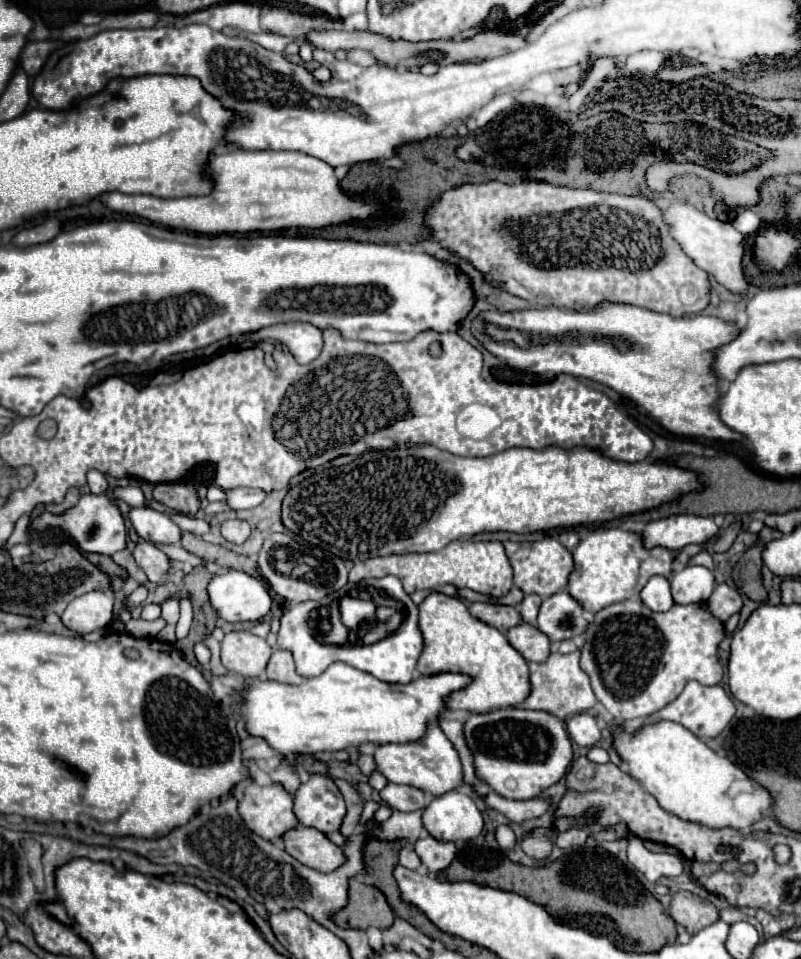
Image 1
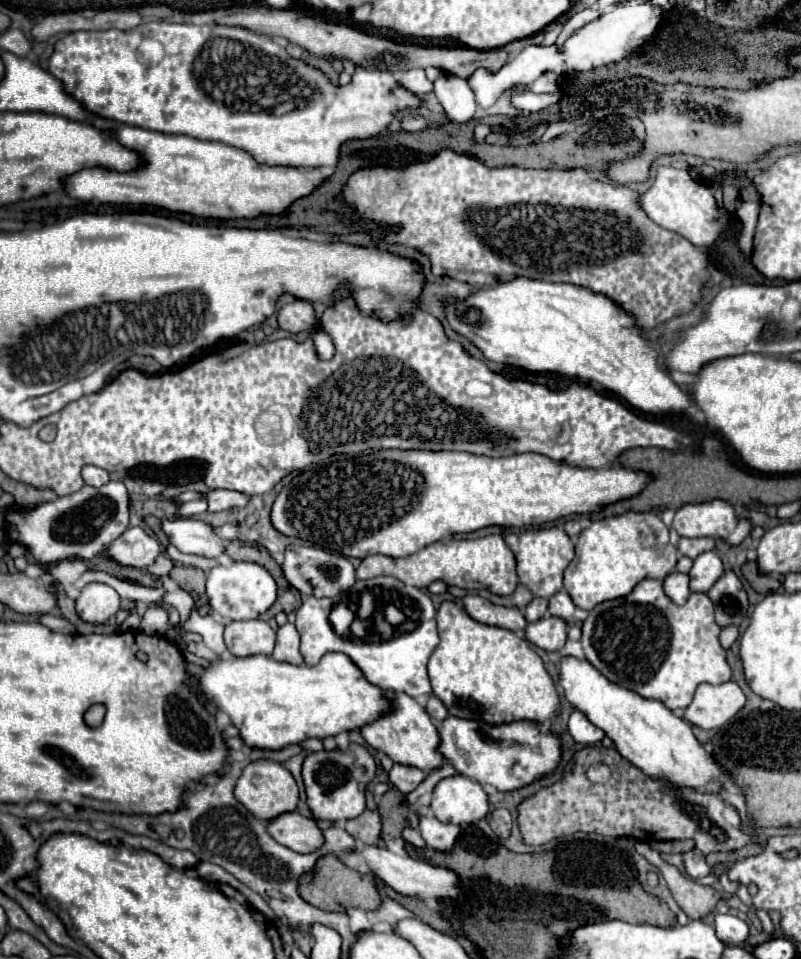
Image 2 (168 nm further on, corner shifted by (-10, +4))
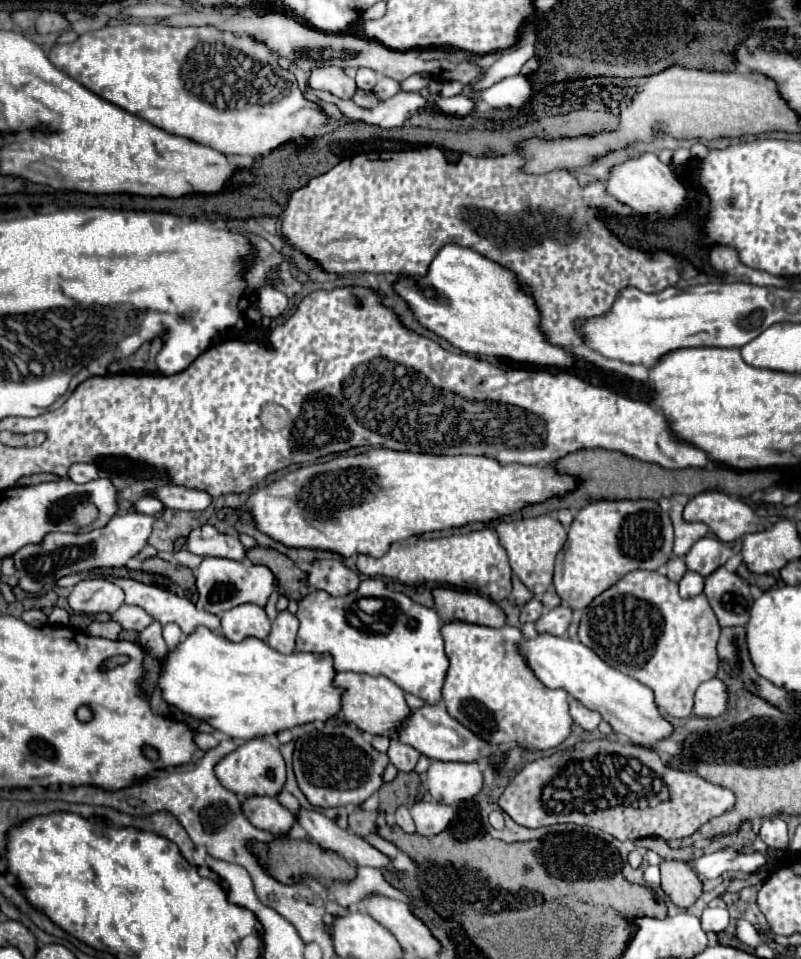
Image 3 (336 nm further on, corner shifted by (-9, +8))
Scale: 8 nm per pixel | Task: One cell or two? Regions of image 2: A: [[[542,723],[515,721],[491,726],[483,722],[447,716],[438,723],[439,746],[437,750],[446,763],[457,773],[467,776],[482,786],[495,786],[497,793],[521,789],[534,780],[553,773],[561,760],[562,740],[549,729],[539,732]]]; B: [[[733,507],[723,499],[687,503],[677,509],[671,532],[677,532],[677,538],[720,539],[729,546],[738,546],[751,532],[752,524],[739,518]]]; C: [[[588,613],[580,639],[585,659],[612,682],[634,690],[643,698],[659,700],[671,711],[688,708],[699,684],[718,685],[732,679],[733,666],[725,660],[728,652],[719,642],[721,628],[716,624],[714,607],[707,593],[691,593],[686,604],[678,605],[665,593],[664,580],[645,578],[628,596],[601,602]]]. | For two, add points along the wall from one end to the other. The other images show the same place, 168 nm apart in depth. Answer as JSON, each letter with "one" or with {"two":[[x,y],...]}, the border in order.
{"A":"one","B":"one","C":"one"}

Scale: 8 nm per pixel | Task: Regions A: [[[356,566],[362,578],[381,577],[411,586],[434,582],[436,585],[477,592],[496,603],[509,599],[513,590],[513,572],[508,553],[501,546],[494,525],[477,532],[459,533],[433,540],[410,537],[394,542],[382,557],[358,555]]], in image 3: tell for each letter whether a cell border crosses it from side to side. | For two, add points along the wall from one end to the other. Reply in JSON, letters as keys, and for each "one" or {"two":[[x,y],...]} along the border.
{"A":"one"}

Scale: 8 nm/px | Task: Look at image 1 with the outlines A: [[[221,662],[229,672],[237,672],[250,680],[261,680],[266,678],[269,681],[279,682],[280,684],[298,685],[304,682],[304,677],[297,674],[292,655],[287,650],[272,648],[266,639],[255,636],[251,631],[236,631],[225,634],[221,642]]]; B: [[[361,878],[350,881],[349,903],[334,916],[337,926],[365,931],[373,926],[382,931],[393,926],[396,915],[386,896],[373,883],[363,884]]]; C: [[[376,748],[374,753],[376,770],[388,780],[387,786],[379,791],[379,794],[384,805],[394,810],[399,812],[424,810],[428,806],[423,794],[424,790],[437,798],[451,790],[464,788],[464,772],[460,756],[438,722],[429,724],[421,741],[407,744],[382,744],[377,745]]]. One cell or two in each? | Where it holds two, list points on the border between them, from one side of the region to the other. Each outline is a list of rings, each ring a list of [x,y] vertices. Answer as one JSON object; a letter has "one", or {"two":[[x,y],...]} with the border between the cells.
{"A":{"two":[[274,648],[266,664],[264,675]]},"B":"one","C":{"two":[[388,782],[405,783],[422,791]]}}

